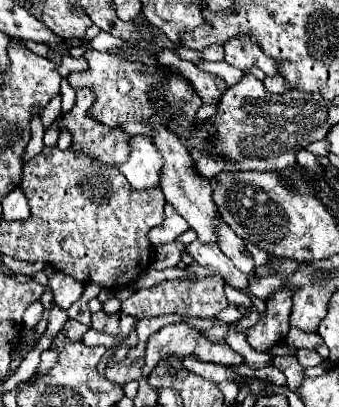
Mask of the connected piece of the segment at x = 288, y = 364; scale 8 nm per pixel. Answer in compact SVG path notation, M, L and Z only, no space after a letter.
M286 355L274 357L272 359L272 365L284 373L287 380L286 387L288 389L300 387L302 379L304 379L304 373L302 373L304 369L302 369L295 356Z

